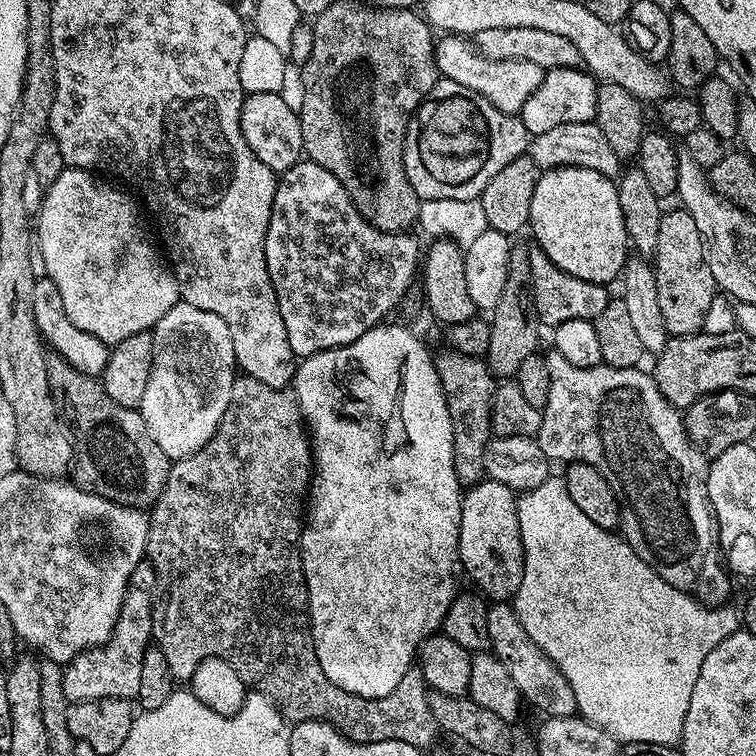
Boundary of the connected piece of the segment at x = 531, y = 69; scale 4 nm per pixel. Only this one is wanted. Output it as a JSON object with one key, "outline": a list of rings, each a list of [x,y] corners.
{"outline":[[[451,34],[445,35],[444,40],[435,45],[436,71],[445,80],[458,82],[458,86],[466,86],[482,98],[486,98],[498,110],[519,114],[522,106],[526,106],[526,98],[542,86],[545,69],[534,62],[525,60],[491,60],[482,55],[468,38]]]}

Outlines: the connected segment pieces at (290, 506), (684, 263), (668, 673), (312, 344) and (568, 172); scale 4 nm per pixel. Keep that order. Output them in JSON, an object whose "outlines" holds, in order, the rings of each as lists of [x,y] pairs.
{"outlines":[[[[243,374],[237,375],[234,386],[232,387],[230,406],[226,410],[226,414],[222,414],[222,422],[218,426],[218,430],[214,434],[214,438],[210,438],[210,442],[206,442],[206,446],[202,450],[198,450],[194,454],[190,454],[186,458],[182,458],[181,460],[173,463],[171,470],[168,472],[168,477],[166,478],[166,486],[162,490],[160,497],[156,500],[156,503],[153,504],[150,509],[150,515],[148,517],[148,541],[146,542],[146,560],[147,563],[151,564],[152,567],[155,568],[162,588],[164,584],[164,609],[162,609],[161,612],[159,609],[159,611],[157,611],[152,617],[152,634],[154,637],[155,647],[160,648],[162,650],[162,654],[166,654],[166,662],[170,665],[170,674],[172,675],[173,681],[191,681],[192,675],[204,659],[224,659],[234,668],[237,674],[241,676],[244,683],[249,689],[251,689],[251,691],[261,692],[266,698],[270,698],[270,702],[284,715],[285,720],[291,722],[293,725],[306,722],[307,720],[324,720],[338,729],[341,734],[346,737],[346,739],[356,740],[358,743],[374,743],[383,742],[387,739],[394,739],[395,741],[408,742],[411,746],[416,746],[421,750],[428,750],[428,747],[431,749],[433,745],[437,743],[435,740],[436,736],[438,737],[438,727],[434,720],[434,714],[430,712],[430,702],[428,701],[428,693],[430,689],[428,685],[424,683],[424,676],[420,672],[419,667],[413,666],[408,669],[406,674],[402,674],[402,682],[398,682],[398,686],[394,686],[394,690],[390,690],[390,694],[386,694],[386,698],[374,698],[373,700],[367,700],[361,696],[355,696],[346,690],[342,690],[341,687],[334,686],[334,682],[330,682],[330,678],[326,678],[326,674],[322,674],[322,662],[318,662],[318,654],[314,650],[314,638],[312,637],[312,630],[308,619],[308,587],[304,581],[304,567],[300,561],[300,530],[302,527],[302,517],[306,512],[306,497],[310,491],[311,478],[312,450],[310,447],[310,437],[306,431],[304,416],[300,412],[300,403],[298,402],[295,391],[293,391],[291,387],[275,388],[274,386],[266,386],[266,382],[258,382],[258,378],[250,378],[249,376]]],[[[676,206],[673,212],[665,211],[661,215],[654,267],[658,307],[662,310],[662,322],[666,322],[669,337],[692,336],[701,331],[706,322],[706,310],[710,310],[710,302],[714,302],[718,289],[710,266],[706,266],[702,234],[698,234],[694,218],[690,218],[683,206]]],[[[552,474],[542,486],[531,488],[523,493],[516,501],[518,510],[518,526],[522,534],[522,550],[524,551],[524,577],[522,586],[518,586],[514,597],[514,607],[518,622],[530,634],[530,638],[551,660],[562,670],[566,682],[574,690],[576,709],[579,715],[591,724],[598,725],[606,734],[610,734],[621,745],[626,744],[666,744],[669,746],[679,745],[682,726],[686,722],[686,710],[690,710],[690,694],[694,690],[694,682],[698,682],[698,674],[702,670],[702,662],[722,638],[734,634],[742,624],[742,616],[729,606],[709,606],[701,604],[694,599],[689,592],[678,590],[666,582],[666,578],[659,576],[638,554],[634,554],[632,547],[624,541],[624,537],[615,531],[594,526],[578,505],[570,499],[570,490],[566,490],[566,482],[559,475]]],[[[304,158],[290,170],[286,170],[279,177],[274,194],[274,206],[270,210],[270,226],[266,230],[266,266],[270,270],[270,282],[274,286],[274,294],[278,298],[278,310],[282,314],[282,322],[286,322],[286,338],[290,338],[290,350],[294,350],[297,358],[313,356],[315,352],[325,352],[331,348],[341,348],[366,334],[370,329],[377,327],[396,307],[400,299],[408,292],[412,279],[417,279],[418,267],[422,262],[422,244],[408,232],[383,232],[378,230],[354,206],[350,194],[346,194],[346,186],[330,170],[318,166],[312,160]]],[[[549,168],[541,171],[536,178],[534,186],[534,198],[530,198],[530,233],[534,239],[535,247],[543,250],[550,258],[550,262],[554,262],[562,270],[566,270],[566,274],[574,274],[574,278],[582,278],[586,282],[594,282],[595,284],[611,285],[611,280],[621,275],[625,264],[629,263],[630,245],[628,243],[628,235],[626,234],[626,222],[622,218],[622,206],[618,206],[618,190],[616,189],[617,181],[610,176],[603,176],[589,168]]]]}

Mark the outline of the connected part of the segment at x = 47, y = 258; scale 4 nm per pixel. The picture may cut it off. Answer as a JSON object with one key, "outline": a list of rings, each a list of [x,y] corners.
{"outline":[[[66,166],[62,174],[47,185],[40,217],[37,215],[34,220],[34,244],[42,254],[44,276],[52,280],[54,286],[58,286],[58,294],[62,294],[62,306],[66,306],[70,322],[86,330],[86,334],[94,334],[94,338],[102,338],[102,342],[114,346],[122,342],[122,338],[130,338],[130,334],[155,328],[178,303],[180,291],[171,267],[162,259],[157,245],[148,241],[140,225],[138,204],[136,209],[135,202],[126,193],[108,184],[99,184],[95,179],[99,180],[83,168]]]}

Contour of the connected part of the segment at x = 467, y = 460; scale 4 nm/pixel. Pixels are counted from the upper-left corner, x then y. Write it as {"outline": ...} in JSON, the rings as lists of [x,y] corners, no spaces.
{"outline":[[[447,350],[435,357],[438,378],[442,382],[442,394],[446,394],[446,406],[450,410],[450,422],[454,430],[454,470],[461,485],[471,486],[485,479],[486,450],[494,438],[492,435],[492,395],[497,381],[487,363],[479,356],[467,356],[455,350]]]}

